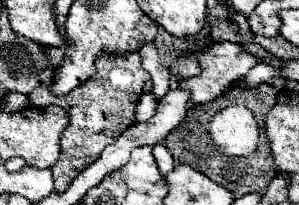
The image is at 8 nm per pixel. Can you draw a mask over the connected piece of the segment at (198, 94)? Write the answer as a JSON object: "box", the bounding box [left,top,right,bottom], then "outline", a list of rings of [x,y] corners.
{"box":[183,41,259,105],"outline":[[[231,41],[211,43],[203,51],[191,53],[189,57],[195,57],[199,67],[203,67],[203,71],[195,79],[187,79],[187,83],[183,83],[183,87],[191,91],[191,103],[195,105],[203,105],[217,99],[227,87],[231,87],[231,83],[235,83],[235,79],[241,79],[243,75],[247,75],[247,71],[251,71],[251,67],[259,63],[259,59],[249,55],[239,43],[231,43]]]}

